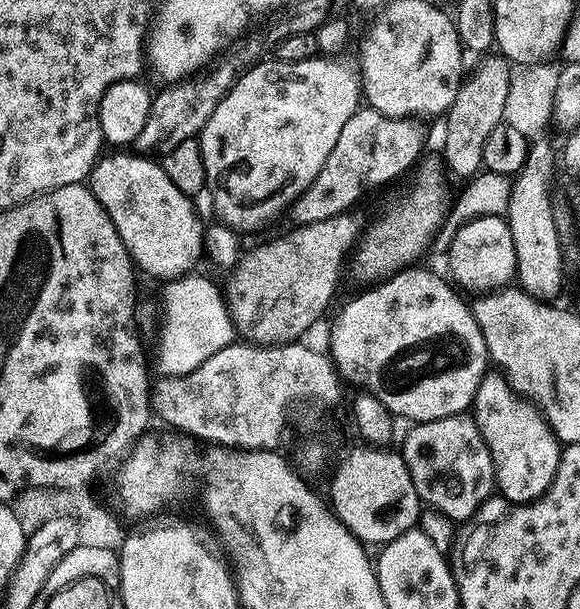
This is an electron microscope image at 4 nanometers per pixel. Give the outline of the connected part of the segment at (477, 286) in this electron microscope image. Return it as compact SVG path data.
M488 215L465 223L455 233L447 250L451 279L458 288L477 291L473 293L496 293L514 282L517 273L515 241L511 241L511 229L502 216Z

